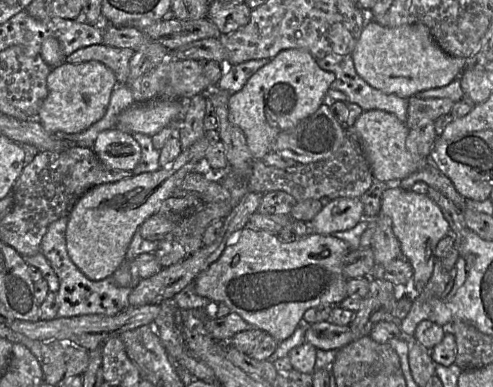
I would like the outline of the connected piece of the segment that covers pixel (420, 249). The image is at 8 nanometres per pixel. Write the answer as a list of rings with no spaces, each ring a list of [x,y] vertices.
[[[400,181],[385,182],[389,188],[384,192],[381,200],[380,215],[390,217],[392,229],[397,237],[403,256],[410,262],[413,268],[413,279],[411,282],[411,293],[420,294],[431,280],[436,257],[434,250],[438,242],[450,233],[450,226],[445,219],[440,207],[428,196],[413,192],[412,190],[403,189],[399,186]]]

